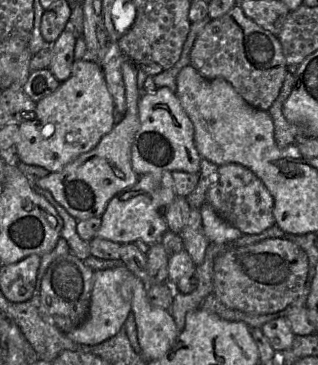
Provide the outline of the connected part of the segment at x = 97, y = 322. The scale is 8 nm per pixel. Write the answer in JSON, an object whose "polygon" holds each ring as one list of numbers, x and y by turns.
{"polygon":[[124,265,96,270,92,277,90,305,86,319,66,336,78,344,97,345,114,336,131,312,135,275]]}

